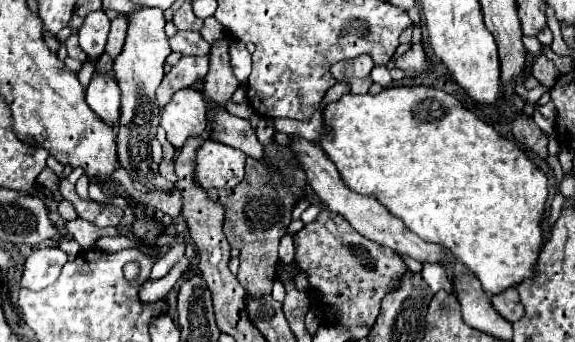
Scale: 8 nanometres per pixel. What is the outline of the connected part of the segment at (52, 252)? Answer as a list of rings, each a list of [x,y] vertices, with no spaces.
[[[59,247],[37,249],[25,261],[25,271],[21,279],[21,287],[41,291],[57,281],[63,265],[67,263],[67,253]]]

